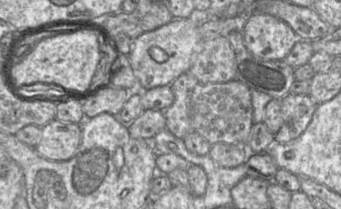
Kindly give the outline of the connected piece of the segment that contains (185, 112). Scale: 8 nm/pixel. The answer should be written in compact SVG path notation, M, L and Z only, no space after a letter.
M187 71L169 86L174 101L164 111L166 130L180 139L188 133L197 132L211 145L222 142L246 147L253 125L251 89L247 85L235 79L229 82L201 83Z

